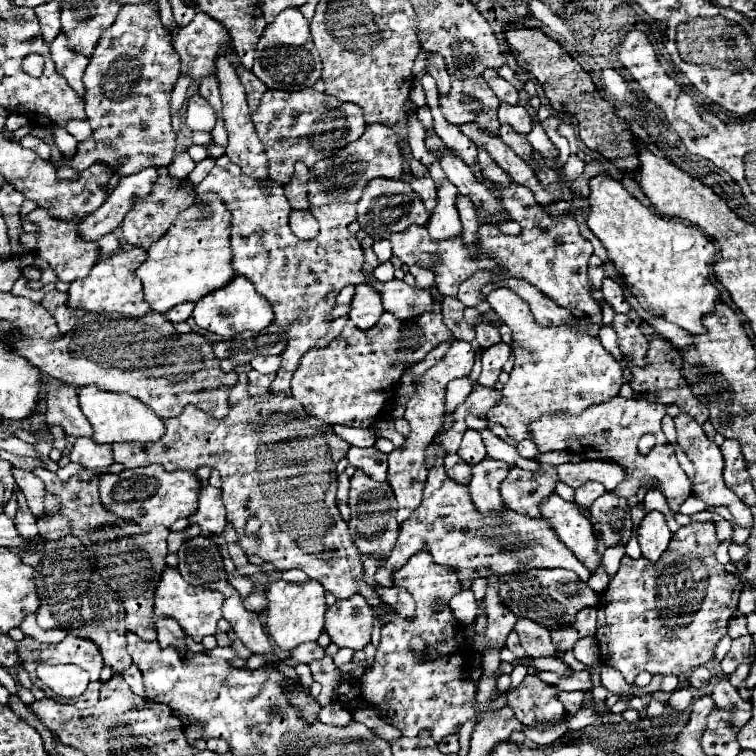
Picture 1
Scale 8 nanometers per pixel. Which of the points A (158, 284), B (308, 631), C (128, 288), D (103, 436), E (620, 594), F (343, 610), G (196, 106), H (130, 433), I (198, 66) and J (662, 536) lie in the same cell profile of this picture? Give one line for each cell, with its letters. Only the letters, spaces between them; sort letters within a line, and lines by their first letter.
A
B
C
D H
E
F
G
I
J

